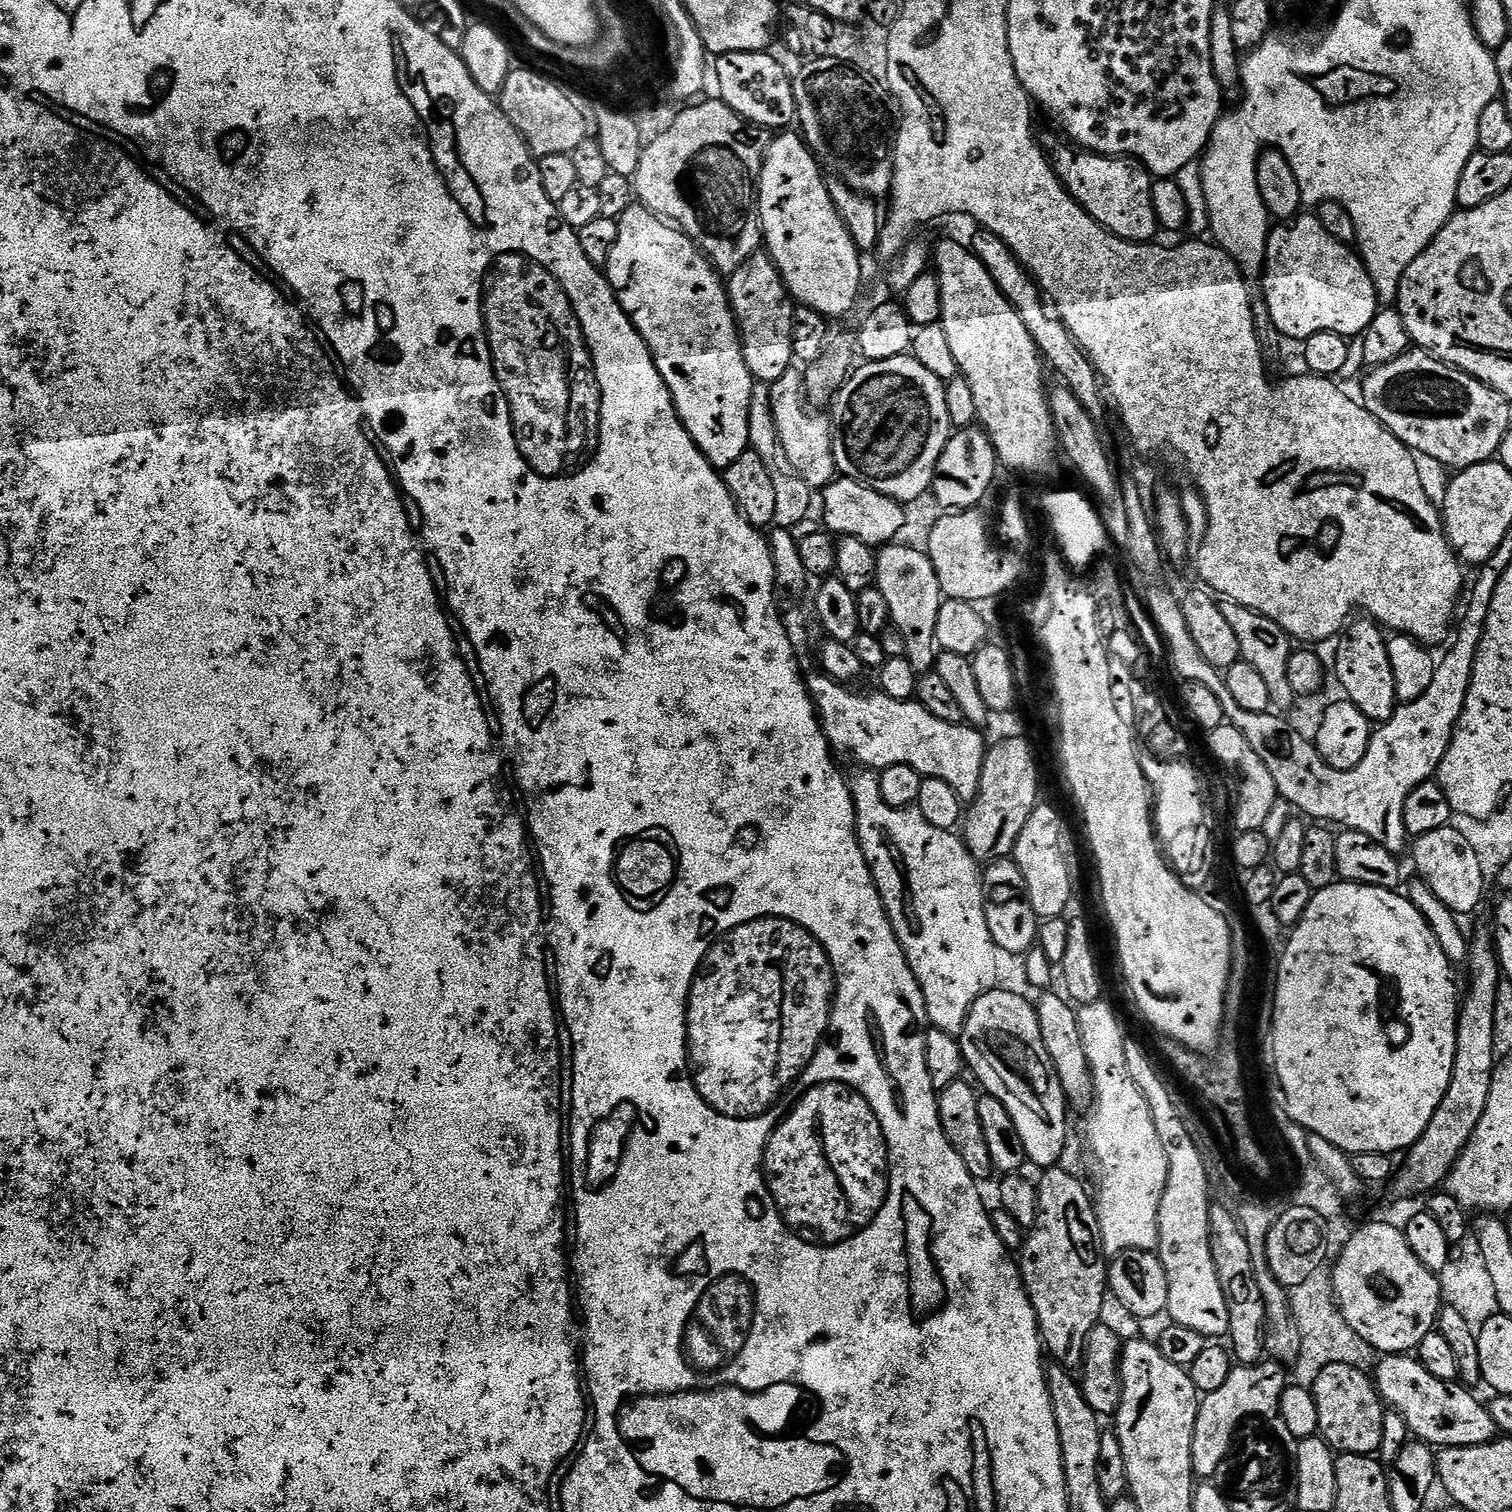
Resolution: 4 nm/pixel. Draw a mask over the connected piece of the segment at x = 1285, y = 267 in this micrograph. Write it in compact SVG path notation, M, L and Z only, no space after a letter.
M1301 214L1287 227L1276 226L1269 234L1266 263L1262 269L1263 284L1262 293L1268 304L1267 319L1280 331L1281 337L1306 341L1323 332L1333 332L1345 338L1359 337L1368 329L1378 311L1374 282L1364 261L1349 245L1338 242L1334 234L1328 233L1315 214Z

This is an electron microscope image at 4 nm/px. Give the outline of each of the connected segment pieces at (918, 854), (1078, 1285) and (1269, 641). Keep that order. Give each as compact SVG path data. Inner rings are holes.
M872 770L859 771L850 776L850 787L862 854L870 866L894 934L910 962L910 970L914 970L914 978L918 978L920 983L928 1011L927 1023L938 1030L946 1030L946 1034L959 1037L964 1031L968 1011L982 994L997 987L996 975L1000 972L1000 964L996 961L998 949L990 938L990 926L986 926L981 865L955 831L947 832L938 830L938 826L930 826L930 822L922 818L919 808L886 806L879 775Z
M1064 1166L1055 1168L1045 1168L1039 1173L1040 1180L1036 1184L1036 1193L1038 1194L1038 1218L1034 1222L1034 1226L1027 1233L1026 1239L1023 1241L1022 1247L1018 1252L1018 1267L1020 1277L1024 1280L1024 1289L1028 1291L1030 1302L1036 1311L1036 1321L1040 1327L1040 1339L1046 1349L1047 1355L1051 1357L1057 1364L1061 1364L1063 1368L1076 1370L1084 1363L1084 1347L1086 1346L1086 1338L1090 1334L1090 1330L1094 1330L1094 1326L1101 1323L1104 1312L1104 1292L1109 1291L1108 1287L1108 1264L1104 1250L1100 1246L1100 1227L1098 1226L1098 1218L1096 1217L1096 1206L1093 1197L1084 1189L1084 1184L1072 1172L1067 1172Z
M1221 599L1220 609L1222 615L1226 617L1226 622L1230 622L1234 635L1238 637L1241 660L1254 666L1254 670L1258 670L1259 676L1266 681L1266 687L1270 690L1272 708L1276 710L1291 709L1297 699L1295 690L1290 686L1290 678L1286 675L1294 651L1292 637L1286 630L1282 630L1282 626L1278 626L1278 622L1266 618L1266 614L1258 614L1246 606L1238 606L1233 600Z

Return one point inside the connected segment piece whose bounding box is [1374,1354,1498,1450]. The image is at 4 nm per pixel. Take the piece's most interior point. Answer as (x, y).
(1439, 1413)

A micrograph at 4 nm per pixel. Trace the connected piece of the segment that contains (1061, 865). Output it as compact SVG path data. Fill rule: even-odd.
M1044 802L1037 803L1018 838L1014 859L1020 868L1026 899L1034 914L1041 921L1063 917L1072 900L1072 872L1064 857L1064 820L1058 809Z

